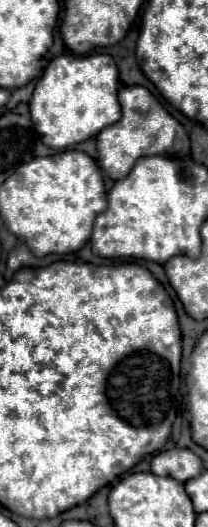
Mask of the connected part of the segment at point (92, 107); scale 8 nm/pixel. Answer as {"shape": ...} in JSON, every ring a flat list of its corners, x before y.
{"shape":[[64,54,52,58,42,78,36,82,30,100,30,118,40,140,52,150,64,150,72,144,96,136,102,128,116,124,118,108,118,68,108,54]]}

